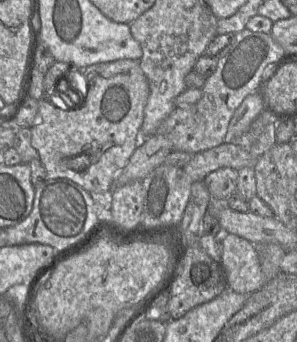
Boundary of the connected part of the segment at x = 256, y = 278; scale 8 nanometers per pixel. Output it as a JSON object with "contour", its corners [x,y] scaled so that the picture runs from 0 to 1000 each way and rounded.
{"contour":[[[751,681],[741,693],[744,760],[764,839],[842,863],[892,830],[862,719],[795,684]]]}

